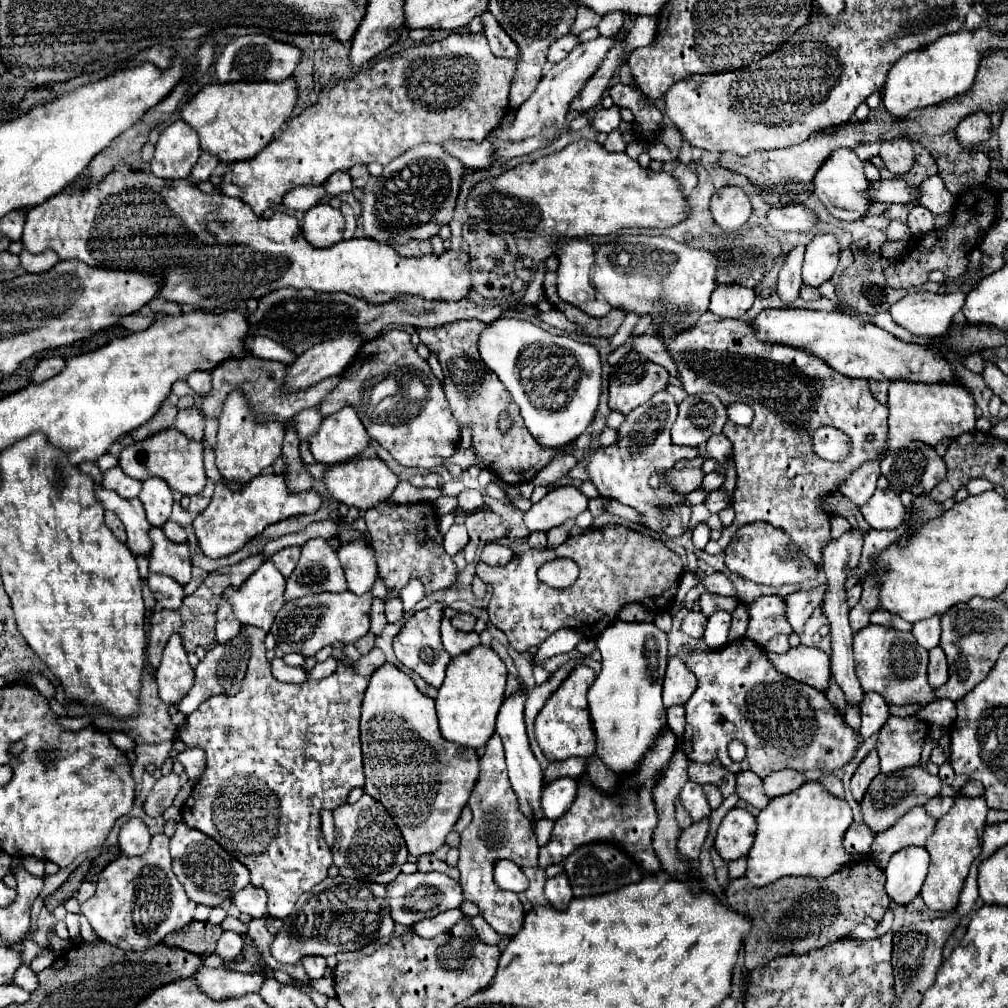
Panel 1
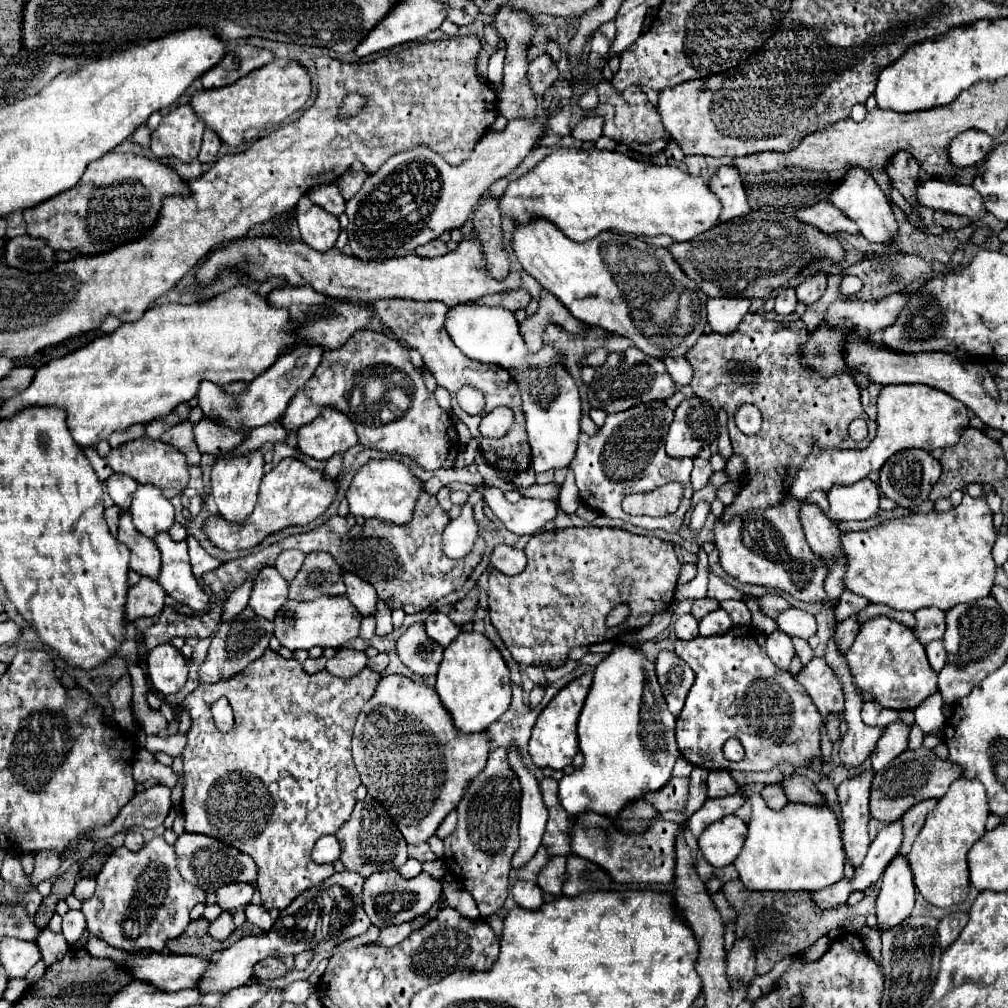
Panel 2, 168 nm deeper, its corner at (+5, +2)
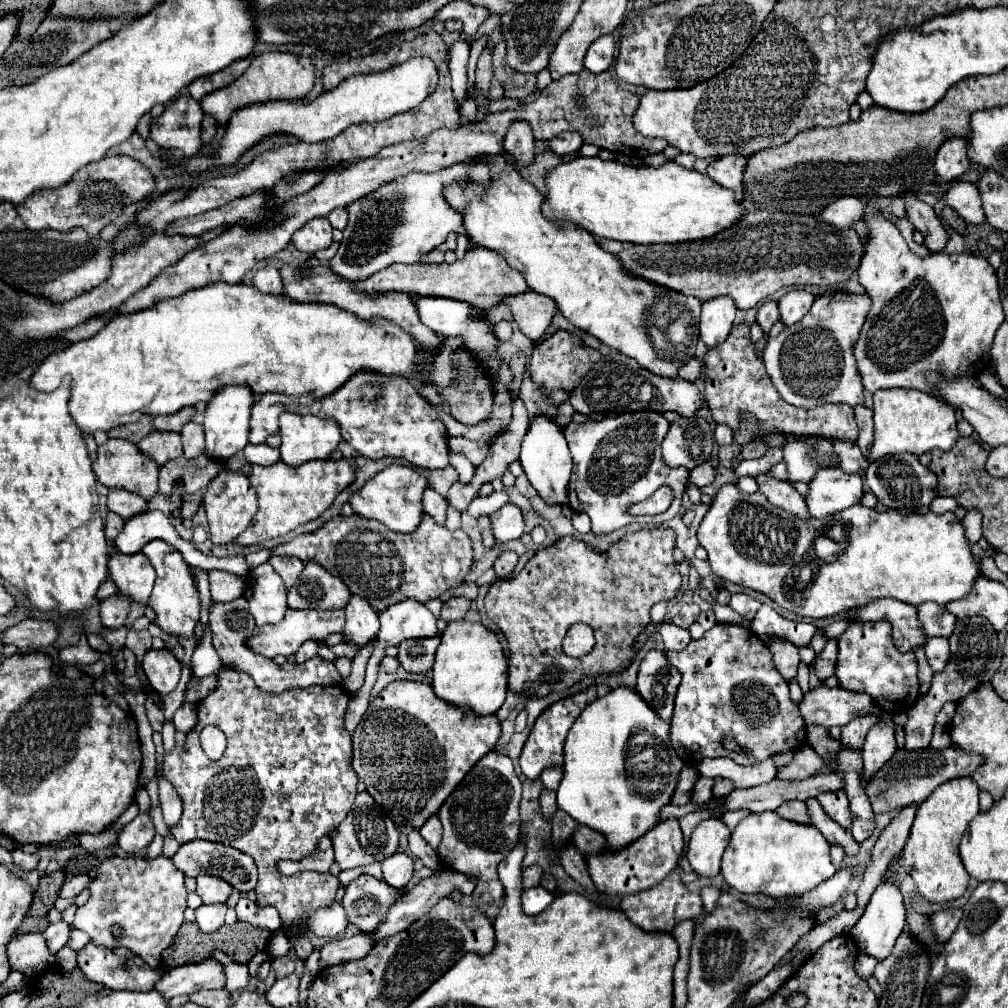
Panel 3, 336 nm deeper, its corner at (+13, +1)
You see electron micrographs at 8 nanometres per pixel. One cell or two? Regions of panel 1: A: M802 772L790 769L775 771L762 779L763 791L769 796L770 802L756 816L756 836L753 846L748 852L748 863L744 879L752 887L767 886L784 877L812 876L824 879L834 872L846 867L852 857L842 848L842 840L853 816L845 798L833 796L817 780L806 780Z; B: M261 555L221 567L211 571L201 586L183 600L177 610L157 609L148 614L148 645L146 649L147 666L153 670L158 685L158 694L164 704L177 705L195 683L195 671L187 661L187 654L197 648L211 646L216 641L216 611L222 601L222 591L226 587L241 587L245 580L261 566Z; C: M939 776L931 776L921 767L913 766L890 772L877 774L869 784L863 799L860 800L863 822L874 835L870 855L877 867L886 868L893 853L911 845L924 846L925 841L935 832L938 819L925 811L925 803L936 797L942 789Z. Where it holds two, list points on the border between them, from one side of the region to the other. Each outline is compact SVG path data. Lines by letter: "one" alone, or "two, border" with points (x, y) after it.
A: two, border (806, 781), (792, 791), (770, 799)
B: two, border (188, 653), (183, 648), (182, 637), (177, 632), (174, 632), (166, 641), (155, 670)
C: two, border (924, 805), (914, 806), (893, 825), (874, 835)

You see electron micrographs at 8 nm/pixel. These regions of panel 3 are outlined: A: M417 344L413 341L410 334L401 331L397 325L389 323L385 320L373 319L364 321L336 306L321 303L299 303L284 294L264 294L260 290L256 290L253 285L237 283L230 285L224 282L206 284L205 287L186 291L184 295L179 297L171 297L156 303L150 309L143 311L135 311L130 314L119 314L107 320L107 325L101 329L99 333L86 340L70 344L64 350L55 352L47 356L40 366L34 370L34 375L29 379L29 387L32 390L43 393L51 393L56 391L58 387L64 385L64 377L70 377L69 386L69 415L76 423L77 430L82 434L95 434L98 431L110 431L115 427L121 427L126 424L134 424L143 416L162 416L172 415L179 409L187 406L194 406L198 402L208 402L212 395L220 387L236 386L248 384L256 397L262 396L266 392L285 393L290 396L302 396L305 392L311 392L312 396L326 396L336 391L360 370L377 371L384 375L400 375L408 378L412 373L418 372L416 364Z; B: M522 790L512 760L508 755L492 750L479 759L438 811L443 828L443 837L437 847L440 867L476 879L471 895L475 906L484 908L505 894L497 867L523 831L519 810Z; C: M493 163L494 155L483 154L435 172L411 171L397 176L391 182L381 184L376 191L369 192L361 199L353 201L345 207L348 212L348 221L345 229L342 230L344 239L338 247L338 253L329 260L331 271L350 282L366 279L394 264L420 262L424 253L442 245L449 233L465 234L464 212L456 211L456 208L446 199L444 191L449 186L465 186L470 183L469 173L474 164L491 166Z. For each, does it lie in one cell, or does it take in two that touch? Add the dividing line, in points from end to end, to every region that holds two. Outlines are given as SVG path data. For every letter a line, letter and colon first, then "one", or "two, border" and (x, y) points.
A: one
B: one
C: one

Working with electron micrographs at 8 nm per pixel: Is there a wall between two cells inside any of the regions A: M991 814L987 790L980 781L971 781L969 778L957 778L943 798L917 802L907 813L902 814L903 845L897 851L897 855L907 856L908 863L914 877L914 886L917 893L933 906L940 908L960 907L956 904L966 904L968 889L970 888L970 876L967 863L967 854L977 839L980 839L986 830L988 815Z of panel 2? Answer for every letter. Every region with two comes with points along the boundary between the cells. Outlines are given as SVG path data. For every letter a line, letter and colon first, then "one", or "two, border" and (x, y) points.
A: two, border (937, 801), (927, 814), (907, 855)

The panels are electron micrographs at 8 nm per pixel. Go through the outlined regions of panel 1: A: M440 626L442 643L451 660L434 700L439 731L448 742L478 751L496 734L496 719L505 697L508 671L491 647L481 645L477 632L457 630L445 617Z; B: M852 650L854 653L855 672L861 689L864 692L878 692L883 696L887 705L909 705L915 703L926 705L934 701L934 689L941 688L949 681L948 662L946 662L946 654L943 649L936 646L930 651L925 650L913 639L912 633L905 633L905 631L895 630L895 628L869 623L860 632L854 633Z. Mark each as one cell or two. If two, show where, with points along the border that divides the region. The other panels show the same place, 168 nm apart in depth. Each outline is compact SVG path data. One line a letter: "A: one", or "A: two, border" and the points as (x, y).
A: two, border (480, 645), (465, 651), (451, 657)
B: two, border (928, 651), (927, 683), (934, 688)

